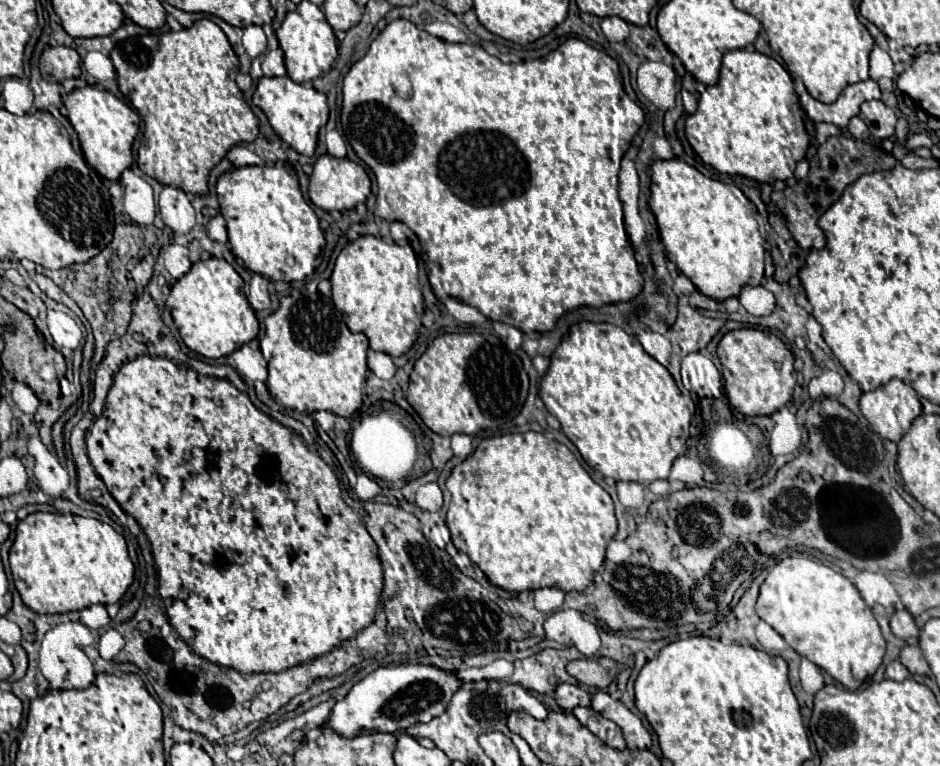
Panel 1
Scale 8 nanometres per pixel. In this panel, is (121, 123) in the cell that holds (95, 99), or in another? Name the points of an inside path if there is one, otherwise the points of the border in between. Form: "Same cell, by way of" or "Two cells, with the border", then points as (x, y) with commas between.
Same cell, by way of (104, 112)

